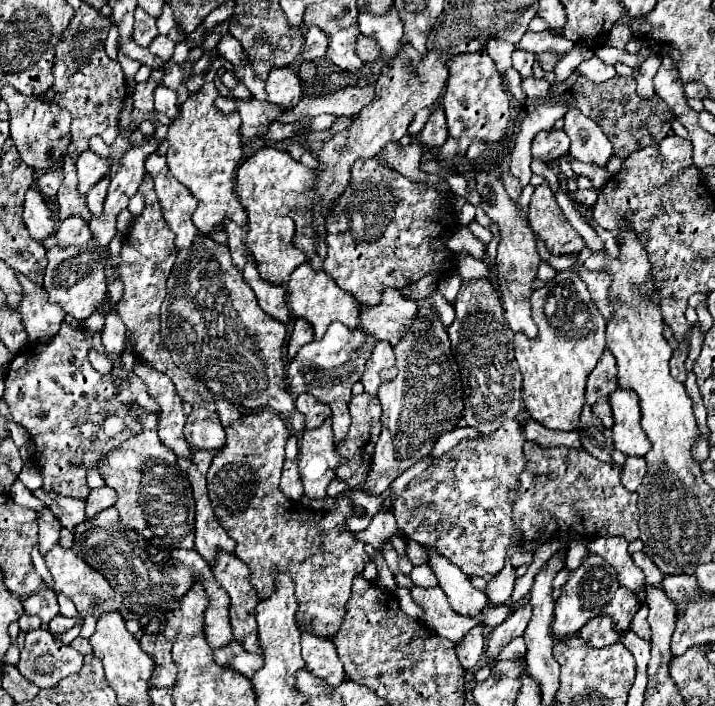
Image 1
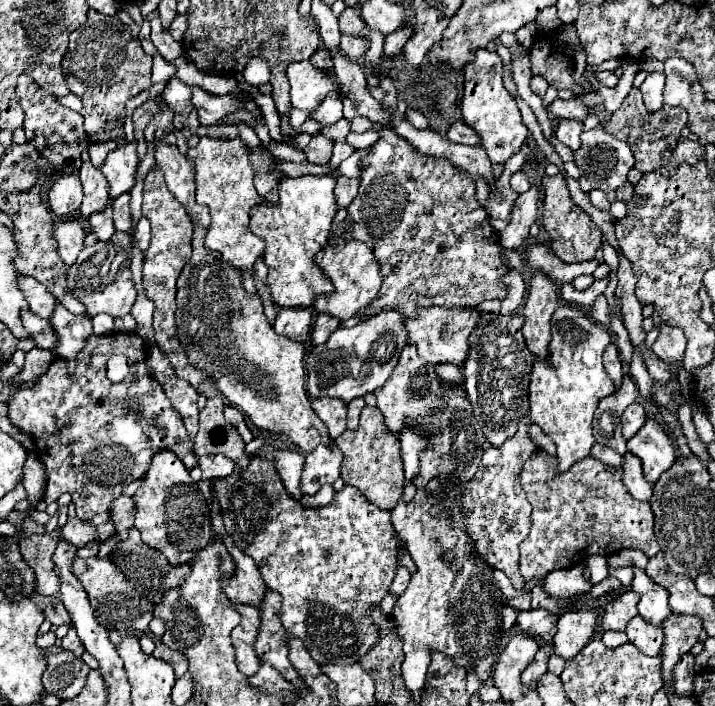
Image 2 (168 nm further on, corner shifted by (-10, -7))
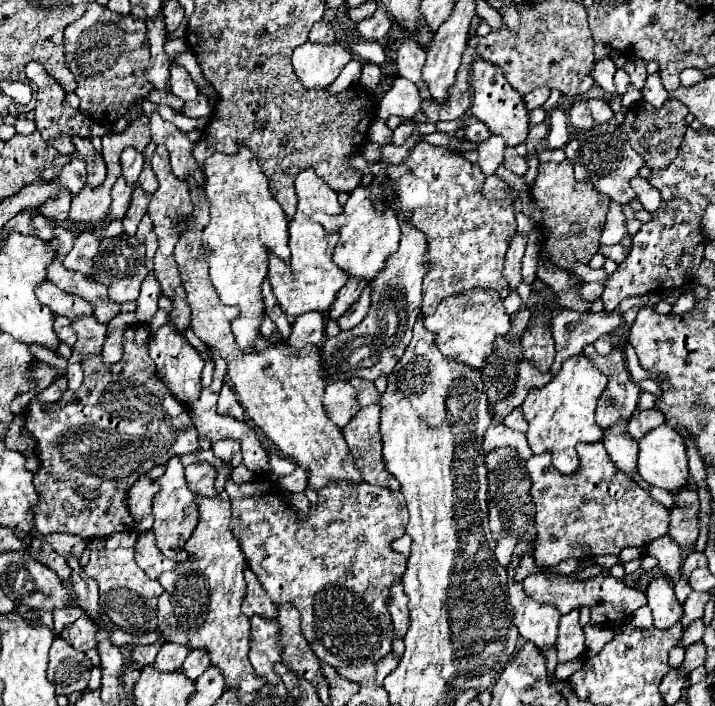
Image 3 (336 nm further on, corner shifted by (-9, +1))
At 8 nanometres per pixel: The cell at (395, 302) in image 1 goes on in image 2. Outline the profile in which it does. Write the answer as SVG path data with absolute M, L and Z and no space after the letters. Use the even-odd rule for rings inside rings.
M419 308L419 318L407 320L405 328L409 332L409 342L417 346L419 356L431 364L463 364L469 356L469 334L481 320L481 310L477 308Z

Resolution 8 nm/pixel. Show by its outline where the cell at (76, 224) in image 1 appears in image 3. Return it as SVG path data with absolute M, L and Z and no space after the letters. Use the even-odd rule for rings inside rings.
M122 178L116 180L116 184L112 186L112 204L110 204L110 216L116 220L122 220L128 206L130 206L130 192L134 190L134 186L128 186Z

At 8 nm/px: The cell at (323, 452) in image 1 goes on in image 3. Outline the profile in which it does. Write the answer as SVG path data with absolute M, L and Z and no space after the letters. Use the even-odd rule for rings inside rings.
M296 466L296 470L286 476L286 478L274 478L278 484L282 484L284 490L288 490L290 494L296 494L296 492L304 492L306 486L308 486L308 470L302 468L302 466Z

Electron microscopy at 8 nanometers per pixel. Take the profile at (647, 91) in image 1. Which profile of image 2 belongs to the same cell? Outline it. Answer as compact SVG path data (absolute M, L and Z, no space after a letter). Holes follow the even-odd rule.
M661 72L647 74L645 82L639 86L643 100L645 100L645 106L651 112L655 112L663 106L663 86L665 86L665 74L661 74Z

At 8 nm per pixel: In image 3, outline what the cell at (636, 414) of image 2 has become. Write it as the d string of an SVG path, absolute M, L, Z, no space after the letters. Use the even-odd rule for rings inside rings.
M656 408L640 410L640 412L636 412L636 414L630 418L630 422L628 422L628 434L630 434L632 438L640 440L646 430L660 426L664 420L666 420L664 414L662 414L660 410L656 410Z

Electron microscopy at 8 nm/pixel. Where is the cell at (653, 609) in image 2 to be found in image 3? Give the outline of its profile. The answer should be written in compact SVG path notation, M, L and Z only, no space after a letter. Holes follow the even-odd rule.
M662 578L650 580L646 588L646 596L656 628L670 628L670 624L682 618L682 608L674 596L674 590L670 588L670 584L666 584L666 580Z

